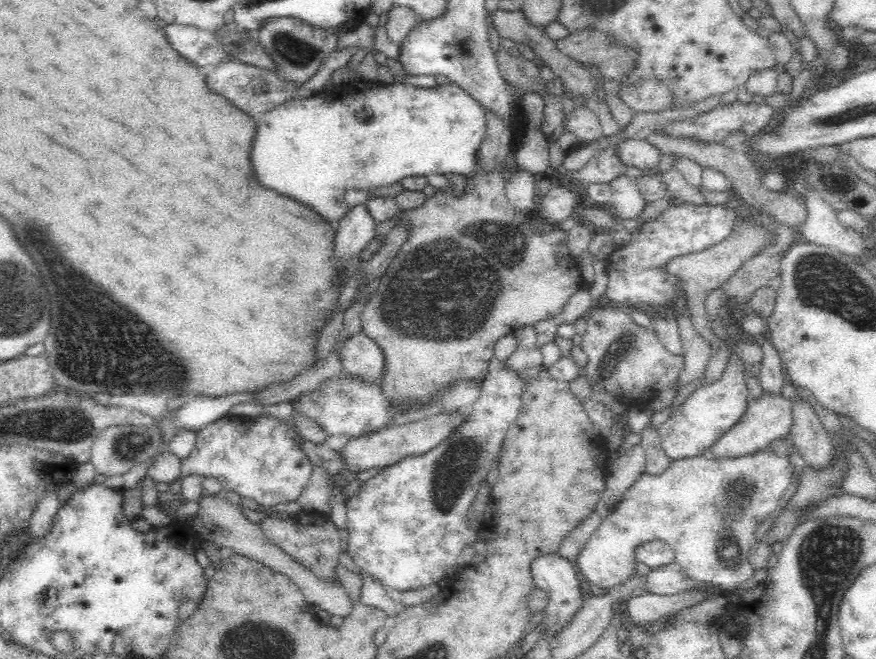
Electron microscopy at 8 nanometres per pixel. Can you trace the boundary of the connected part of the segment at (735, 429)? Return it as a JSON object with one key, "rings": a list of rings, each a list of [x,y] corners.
{"rings":[[[765,390],[749,400],[744,416],[726,432],[724,436],[710,450],[716,456],[738,456],[770,447],[775,441],[788,439],[793,427],[793,408],[790,399],[780,391]]]}

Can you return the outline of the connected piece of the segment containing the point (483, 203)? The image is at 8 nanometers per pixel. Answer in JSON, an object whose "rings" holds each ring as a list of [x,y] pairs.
{"rings":[[[502,172],[488,174],[477,173],[473,177],[472,182],[468,183],[466,194],[458,198],[452,193],[452,189],[440,190],[432,199],[428,199],[426,204],[414,211],[405,211],[400,214],[401,219],[410,219],[414,230],[410,234],[410,238],[406,240],[406,244],[402,246],[400,252],[393,258],[390,266],[384,271],[384,275],[380,277],[380,284],[376,293],[368,300],[368,304],[364,306],[361,313],[363,332],[366,333],[384,349],[386,353],[386,380],[381,384],[381,395],[385,400],[385,408],[387,409],[388,426],[406,423],[412,412],[428,412],[435,411],[438,400],[442,396],[446,396],[448,392],[452,392],[454,388],[462,383],[470,383],[479,385],[488,374],[490,362],[495,359],[495,344],[504,338],[504,336],[512,335],[517,328],[524,325],[535,324],[539,320],[554,318],[563,311],[566,303],[578,292],[589,292],[593,282],[588,282],[582,277],[578,266],[576,265],[576,256],[572,254],[572,250],[568,248],[568,233],[562,230],[559,225],[548,224],[538,219],[533,214],[522,215],[516,211],[508,203],[504,190],[505,175]]]}

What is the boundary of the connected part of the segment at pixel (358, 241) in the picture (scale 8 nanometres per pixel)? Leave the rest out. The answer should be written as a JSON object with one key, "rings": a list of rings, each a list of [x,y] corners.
{"rings":[[[367,201],[352,206],[338,223],[338,255],[350,258],[367,246],[378,224]]]}

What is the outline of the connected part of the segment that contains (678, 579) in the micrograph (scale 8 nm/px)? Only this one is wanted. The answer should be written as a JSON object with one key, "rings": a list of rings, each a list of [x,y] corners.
{"rings":[[[678,564],[664,566],[662,568],[651,569],[644,579],[644,590],[658,594],[668,594],[678,590],[686,590],[690,586],[704,586],[704,584],[694,583],[682,574]]]}

